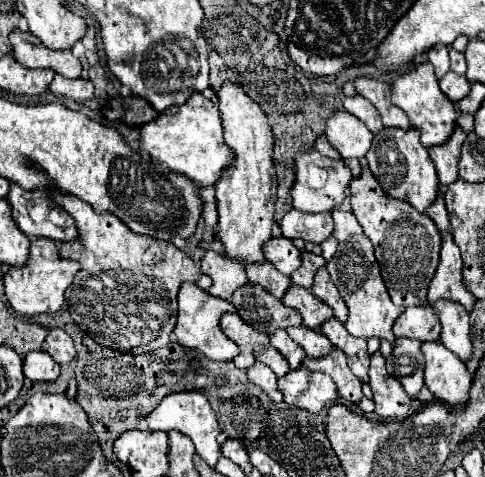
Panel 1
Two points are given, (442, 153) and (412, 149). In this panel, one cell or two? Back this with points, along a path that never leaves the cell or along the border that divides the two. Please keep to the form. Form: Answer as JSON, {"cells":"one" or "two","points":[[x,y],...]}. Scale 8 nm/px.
{"cells":"two","points":[[428,149],[429,156],[431,157],[433,164],[435,165],[437,176],[440,182],[440,187],[442,189]]}

